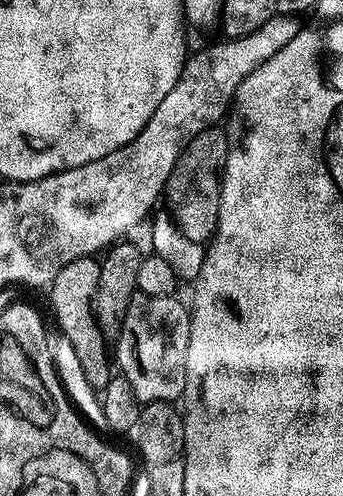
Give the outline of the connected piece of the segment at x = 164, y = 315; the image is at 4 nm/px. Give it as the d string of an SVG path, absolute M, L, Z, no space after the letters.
M140 292L133 295L127 316L123 316L121 334L115 339L115 366L122 376L131 380L131 388L135 388L135 396L141 403L173 402L184 395L190 317L190 311L187 308L185 311L177 296L147 296Z

